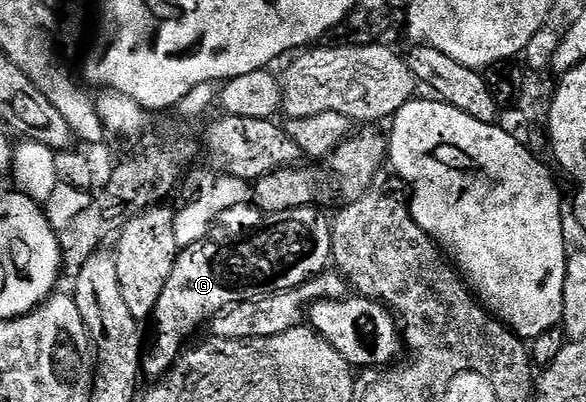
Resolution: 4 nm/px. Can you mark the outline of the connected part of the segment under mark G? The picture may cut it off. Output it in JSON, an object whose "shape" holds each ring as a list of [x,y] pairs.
{"shape":[[[310,206],[287,210],[276,217],[277,224],[227,246],[202,242],[180,249],[171,278],[151,317],[157,333],[153,345],[144,349],[142,373],[146,377],[157,376],[153,378],[168,376],[173,365],[182,359],[185,339],[195,335],[204,324],[206,327],[226,308],[297,288],[322,275],[333,258],[333,226],[330,217],[325,217],[319,209]]]}

